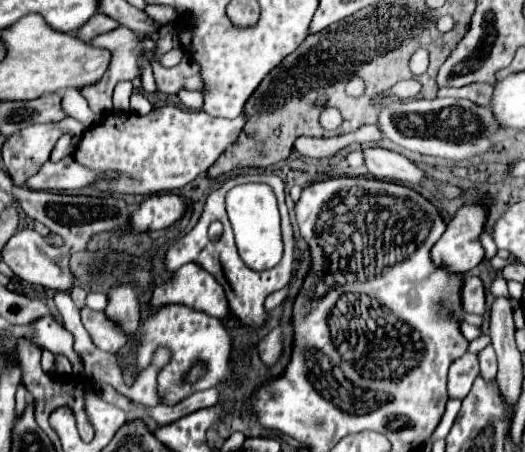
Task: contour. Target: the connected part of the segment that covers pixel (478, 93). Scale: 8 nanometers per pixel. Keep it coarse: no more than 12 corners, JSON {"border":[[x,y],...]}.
{"border":[[470,84],[468,98],[486,106],[492,96],[490,84]]}

